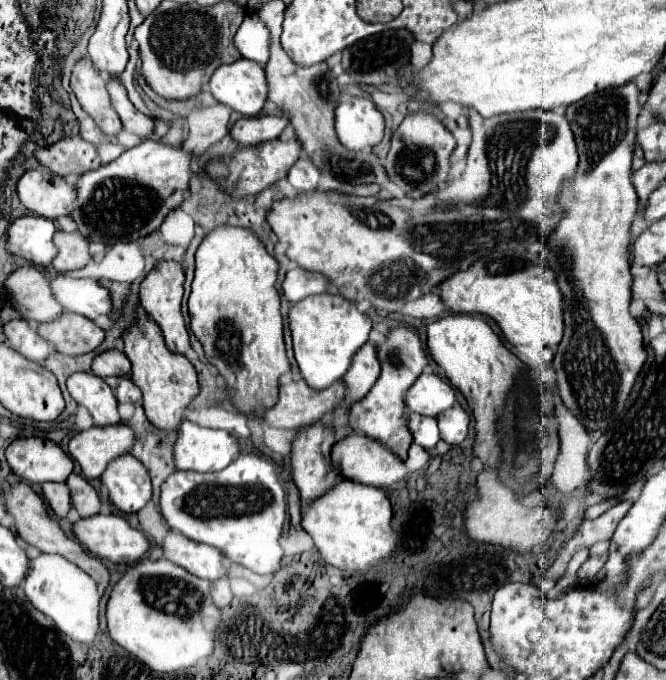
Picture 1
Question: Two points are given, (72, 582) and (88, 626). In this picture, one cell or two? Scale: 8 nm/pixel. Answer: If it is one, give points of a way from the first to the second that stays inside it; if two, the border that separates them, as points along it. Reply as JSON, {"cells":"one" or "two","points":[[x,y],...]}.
{"cells":"one","points":[[79,604]]}

